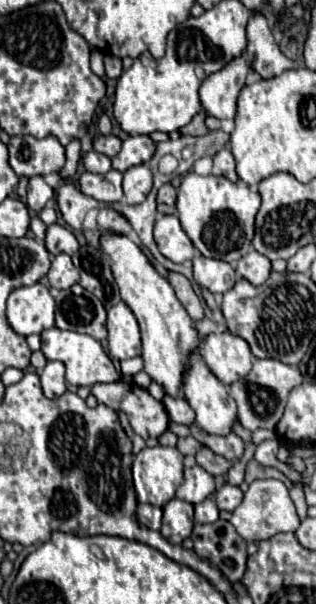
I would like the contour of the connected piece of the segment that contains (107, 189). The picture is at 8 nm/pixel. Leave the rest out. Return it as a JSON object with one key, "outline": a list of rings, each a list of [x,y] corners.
{"outline":[[[118,170],[108,174],[84,172],[80,176],[80,190],[100,202],[118,202],[122,198],[122,174]]]}

